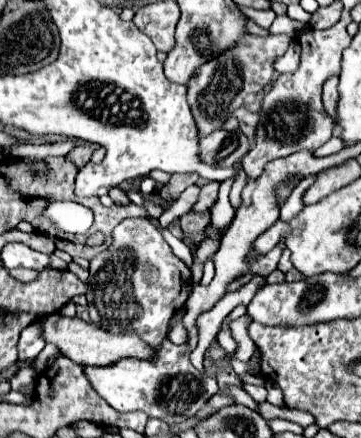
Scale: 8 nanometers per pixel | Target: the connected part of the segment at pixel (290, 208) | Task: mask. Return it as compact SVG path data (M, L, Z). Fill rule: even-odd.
M306 176L304 180L302 180L302 184L298 184L296 188L294 188L294 192L290 194L290 198L286 200L286 204L280 208L280 220L282 222L288 222L288 220L292 220L296 214L300 214L300 210L302 210L302 206L304 206L304 202L302 202L302 198L304 198L304 194L306 194L306 190L316 182L316 178L318 176Z

